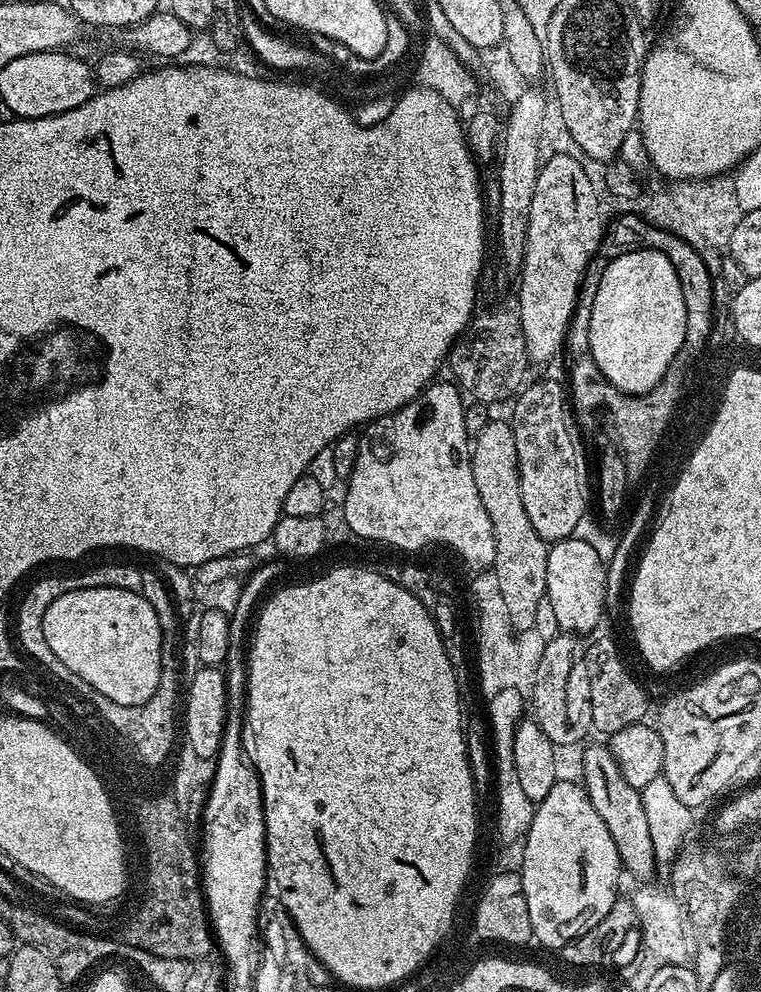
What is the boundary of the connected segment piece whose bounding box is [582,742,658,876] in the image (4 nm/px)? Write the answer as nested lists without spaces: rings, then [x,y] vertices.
[[[607,743],[588,744],[582,754],[582,781],[584,788],[588,792],[591,799],[591,804],[598,811],[599,817],[606,823],[606,828],[609,830],[611,837],[614,838],[614,844],[618,848],[618,854],[623,869],[634,876],[650,876],[654,870],[657,871],[658,865],[656,855],[654,854],[654,846],[651,841],[650,826],[647,825],[646,810],[641,800],[641,789],[630,786],[626,782],[623,770],[620,769],[620,764],[613,754]]]

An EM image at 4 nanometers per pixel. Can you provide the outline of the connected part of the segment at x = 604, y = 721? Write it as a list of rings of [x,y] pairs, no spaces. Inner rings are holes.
[[[596,640],[593,644],[589,643],[587,649],[593,729],[597,733],[613,734],[643,721],[648,712],[648,696],[643,686],[632,677],[631,670],[624,665],[623,658],[619,656],[619,646],[612,640]]]

